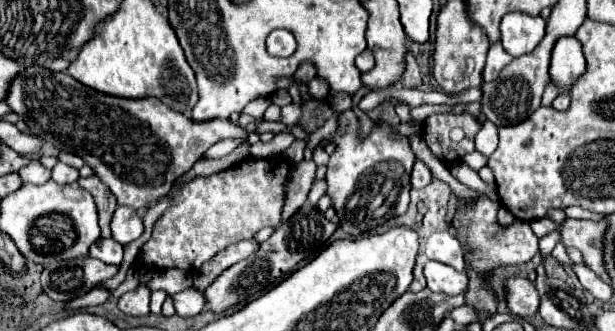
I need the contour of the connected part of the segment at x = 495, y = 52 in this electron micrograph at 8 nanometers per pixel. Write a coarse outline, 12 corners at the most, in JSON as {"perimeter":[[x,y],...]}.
{"perimeter":[[496,42],[487,52],[483,82],[493,82],[513,56]]}

